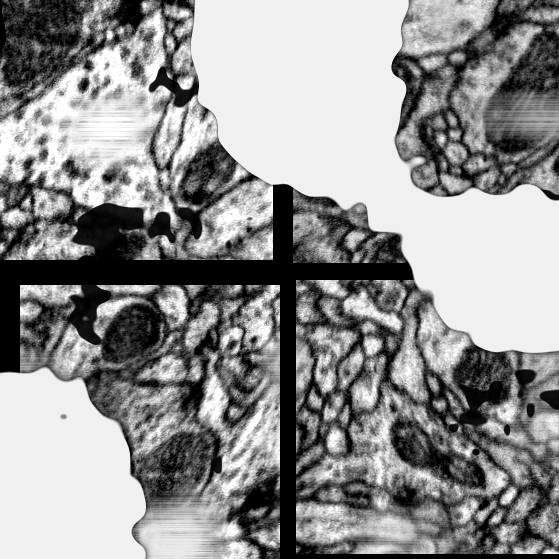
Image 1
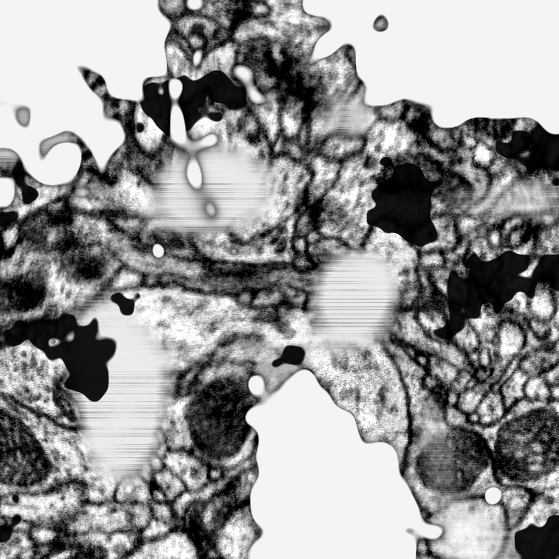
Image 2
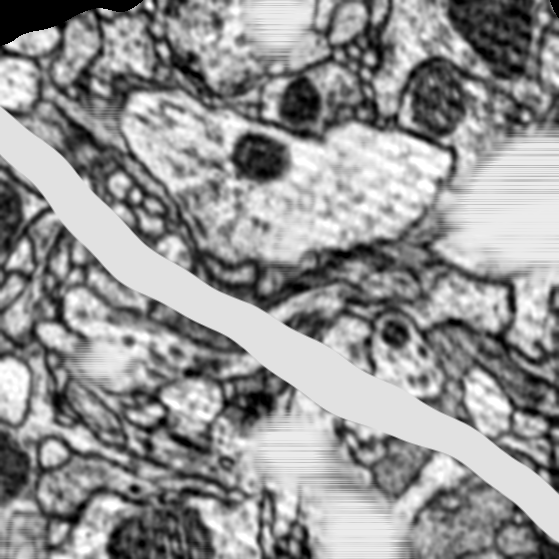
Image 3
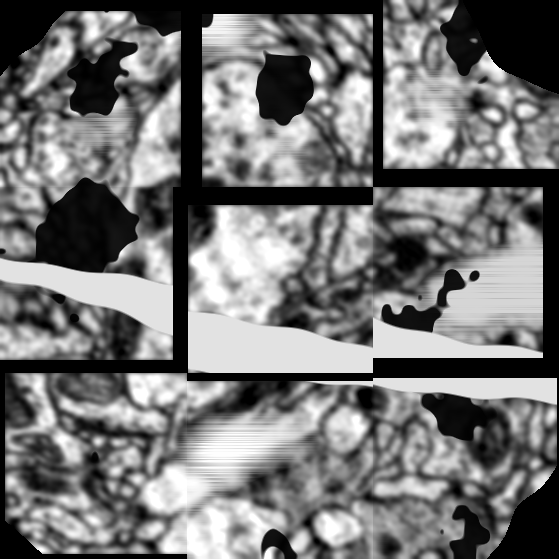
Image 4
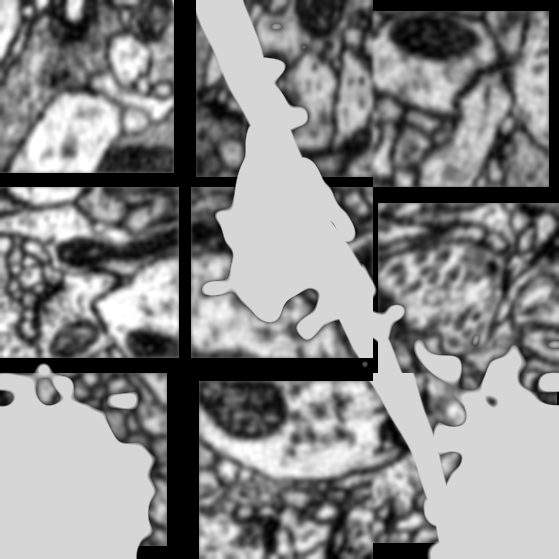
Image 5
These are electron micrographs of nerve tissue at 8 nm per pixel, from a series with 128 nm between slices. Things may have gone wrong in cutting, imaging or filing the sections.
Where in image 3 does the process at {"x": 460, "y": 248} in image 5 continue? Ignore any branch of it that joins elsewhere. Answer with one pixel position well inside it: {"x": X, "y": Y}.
{"x": 127, "y": 349}

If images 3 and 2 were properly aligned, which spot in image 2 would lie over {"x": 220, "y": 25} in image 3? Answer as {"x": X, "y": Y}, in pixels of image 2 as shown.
{"x": 242, "y": 545}

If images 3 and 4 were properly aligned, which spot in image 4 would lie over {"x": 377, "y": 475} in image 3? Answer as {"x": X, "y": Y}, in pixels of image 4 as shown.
{"x": 405, "y": 451}

